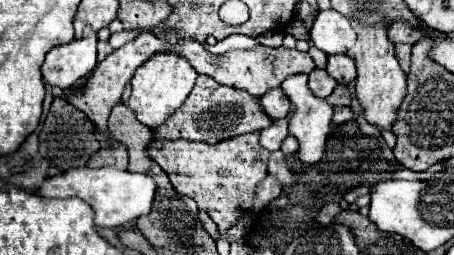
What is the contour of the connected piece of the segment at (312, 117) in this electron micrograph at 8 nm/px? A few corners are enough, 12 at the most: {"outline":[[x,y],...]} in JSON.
{"outline":[[308,74],[288,76],[282,90],[296,106],[288,130],[300,160],[324,154],[334,106],[308,88]]}

